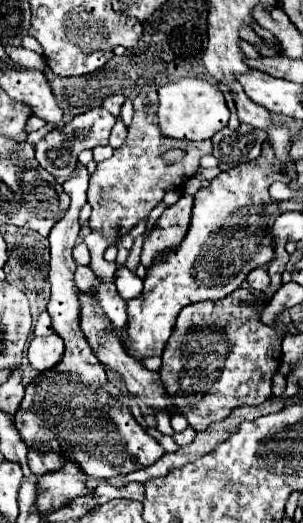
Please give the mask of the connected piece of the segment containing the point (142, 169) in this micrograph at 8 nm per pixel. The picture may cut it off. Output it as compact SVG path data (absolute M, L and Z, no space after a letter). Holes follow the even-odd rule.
M135 113L133 123L129 127L129 135L125 145L113 153L111 159L97 165L89 181L89 203L93 207L91 213L91 231L101 233L107 239L125 237L141 219L145 219L157 203L161 203L163 195L171 189L179 189L189 177L199 169L199 159L213 151L211 141L179 141L161 137L155 115ZM167 149L183 149L185 157L177 163L163 163L161 153Z

